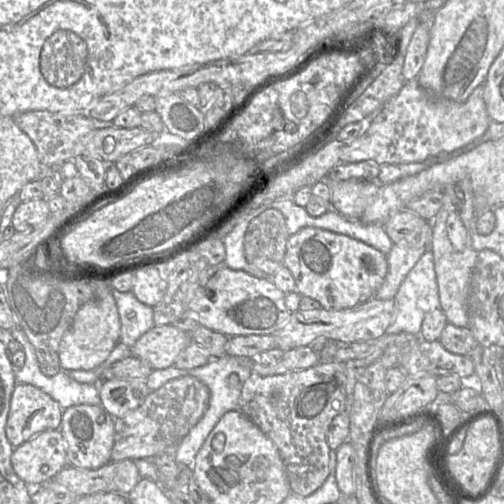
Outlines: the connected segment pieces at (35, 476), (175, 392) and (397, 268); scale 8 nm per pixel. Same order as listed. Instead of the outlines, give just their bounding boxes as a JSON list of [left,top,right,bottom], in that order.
[[11,430,67,487],[110,375,209,461],[374,244,426,300]]

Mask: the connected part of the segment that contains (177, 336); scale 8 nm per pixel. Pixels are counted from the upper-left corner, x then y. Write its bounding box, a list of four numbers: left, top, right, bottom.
[130,325,192,370]

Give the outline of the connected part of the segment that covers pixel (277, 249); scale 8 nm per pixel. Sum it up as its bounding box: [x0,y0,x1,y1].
[244,211,289,275]

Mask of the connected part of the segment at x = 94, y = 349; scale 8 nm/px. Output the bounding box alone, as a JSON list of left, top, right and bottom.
[59,291,121,370]

